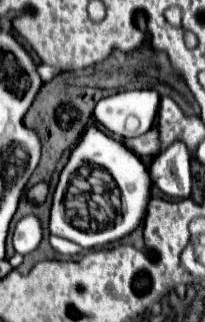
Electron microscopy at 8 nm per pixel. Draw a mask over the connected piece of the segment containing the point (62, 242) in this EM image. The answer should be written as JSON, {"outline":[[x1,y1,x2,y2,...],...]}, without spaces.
{"outline":[[52,235,52,237,50,237,50,245,54,247,54,251,56,251,56,253,66,255,66,257,72,257,72,255,80,255,80,253,82,253,82,247,80,247,80,245,76,245,76,243,68,241,68,239,56,237,56,235]]}

